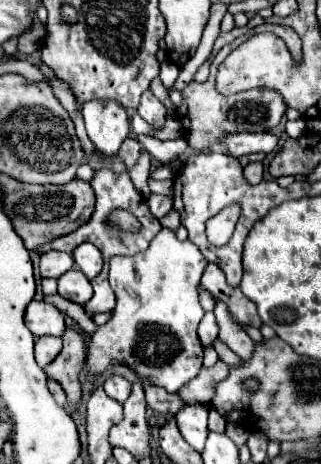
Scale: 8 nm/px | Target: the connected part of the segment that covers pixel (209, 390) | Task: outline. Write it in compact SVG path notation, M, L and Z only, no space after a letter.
M218 361L214 367L202 369L200 375L196 379L192 379L192 383L188 383L188 387L184 387L184 391L180 391L180 397L190 403L192 401L210 401L216 393L214 383L224 381L228 373L230 373L228 365Z

